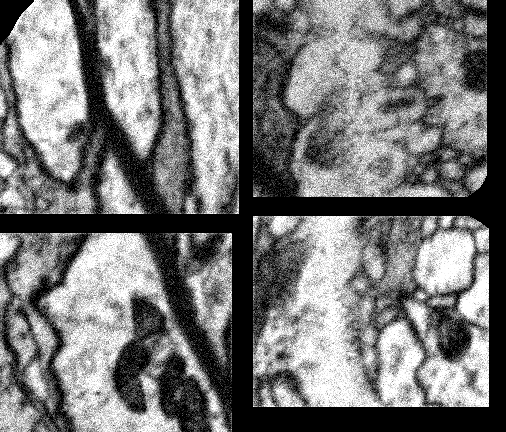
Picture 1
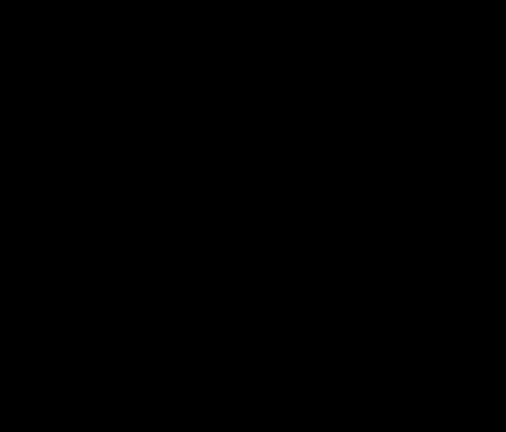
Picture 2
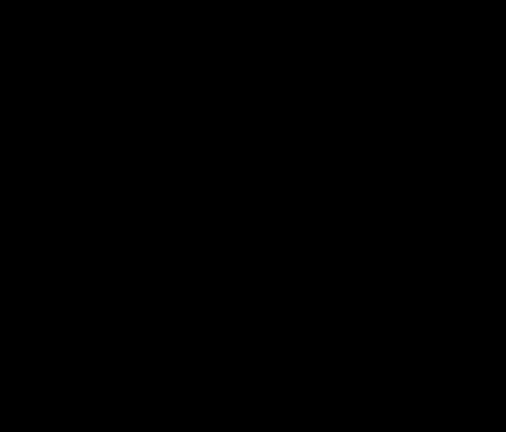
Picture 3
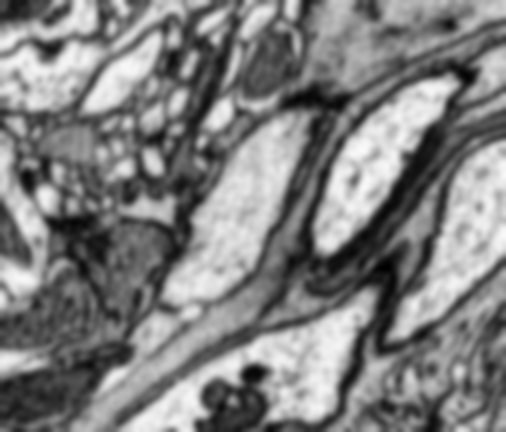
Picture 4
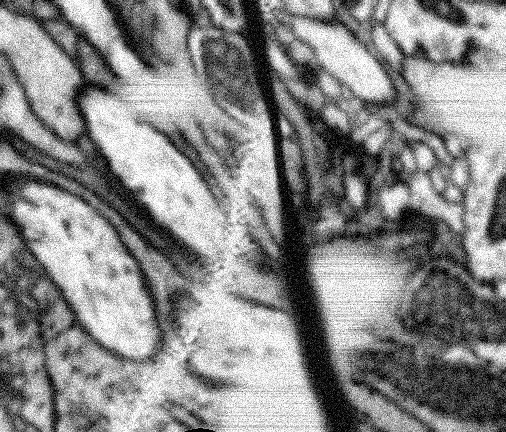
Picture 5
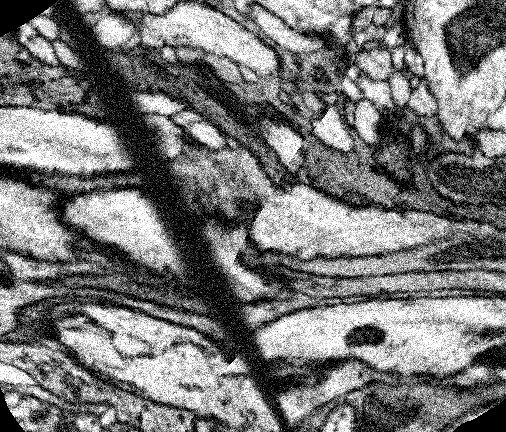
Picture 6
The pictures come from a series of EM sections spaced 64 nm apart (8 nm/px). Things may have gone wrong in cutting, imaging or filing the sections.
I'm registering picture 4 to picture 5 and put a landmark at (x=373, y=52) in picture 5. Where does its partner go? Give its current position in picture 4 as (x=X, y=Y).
(x=113, y=54)

